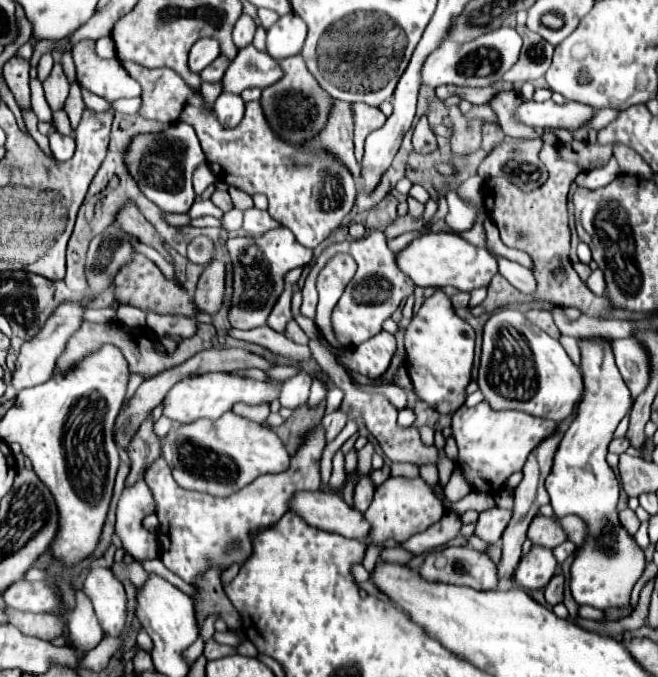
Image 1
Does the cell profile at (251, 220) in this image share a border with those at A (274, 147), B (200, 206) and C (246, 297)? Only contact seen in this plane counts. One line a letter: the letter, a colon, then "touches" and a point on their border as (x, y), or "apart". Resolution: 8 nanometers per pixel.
A: touches (273, 217)
B: apart
C: touches (262, 234)

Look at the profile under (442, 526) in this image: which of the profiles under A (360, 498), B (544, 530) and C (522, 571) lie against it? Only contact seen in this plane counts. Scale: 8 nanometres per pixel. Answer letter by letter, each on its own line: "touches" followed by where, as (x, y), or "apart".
A: apart
B: apart
C: apart

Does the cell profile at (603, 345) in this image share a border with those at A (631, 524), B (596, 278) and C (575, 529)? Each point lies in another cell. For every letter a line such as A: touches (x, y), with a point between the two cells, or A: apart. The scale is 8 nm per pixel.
A: touches (622, 526)
B: apart
C: touches (584, 523)

